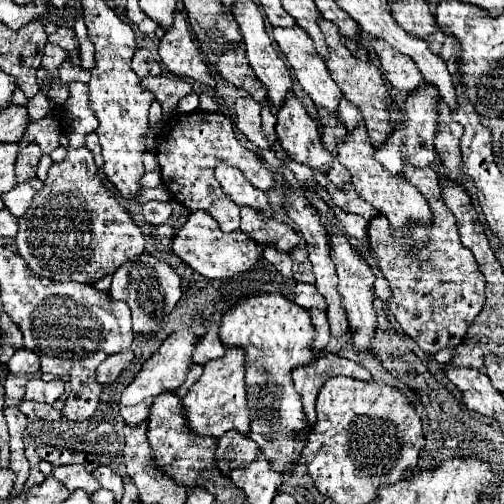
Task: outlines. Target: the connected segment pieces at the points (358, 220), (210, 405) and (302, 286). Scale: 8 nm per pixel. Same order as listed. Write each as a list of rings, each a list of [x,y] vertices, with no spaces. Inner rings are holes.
[[[339,208],[338,211],[334,212],[343,228],[351,237],[354,237],[363,243],[368,243],[368,221],[360,215],[345,213]]]
[[[230,347],[224,357],[212,359],[204,365],[202,377],[190,387],[186,397],[182,399],[186,405],[186,421],[194,433],[222,437],[230,429],[238,429],[240,433],[250,431],[250,409],[248,409],[248,393],[246,393],[246,351],[240,347]]]
[[[298,283],[296,285],[296,289],[294,289],[294,303],[298,303],[300,307],[304,307],[304,309],[312,309],[312,307],[316,307],[316,309],[326,309],[326,301],[324,301],[324,297],[316,291],[316,287],[314,285],[308,285],[308,283]]]

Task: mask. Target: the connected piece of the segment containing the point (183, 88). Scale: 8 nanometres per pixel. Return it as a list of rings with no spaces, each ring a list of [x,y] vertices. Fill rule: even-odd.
[[[164,73],[164,75],[158,75],[158,77],[142,77],[140,85],[154,93],[154,97],[162,103],[164,113],[176,109],[178,101],[184,95],[192,93],[192,85],[186,79],[170,75],[170,73]]]

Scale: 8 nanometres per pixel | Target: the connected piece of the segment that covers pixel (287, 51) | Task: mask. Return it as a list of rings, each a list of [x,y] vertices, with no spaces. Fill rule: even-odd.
[[[276,27],[272,31],[280,51],[286,55],[290,67],[294,69],[296,73],[296,79],[300,81],[302,89],[310,95],[310,99],[318,105],[318,107],[324,107],[328,109],[330,113],[336,113],[338,111],[338,101],[342,97],[342,91],[338,89],[338,85],[334,83],[334,79],[330,77],[330,71],[326,69],[326,63],[318,57],[316,49],[314,49],[314,41],[308,33],[302,31],[302,27],[290,27],[290,29],[282,29],[282,27]]]

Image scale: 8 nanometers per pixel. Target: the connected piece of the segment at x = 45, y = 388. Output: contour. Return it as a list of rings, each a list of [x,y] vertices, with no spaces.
[[[30,379],[26,383],[24,399],[40,401],[40,403],[54,403],[64,393],[62,381],[42,381],[42,379]]]

